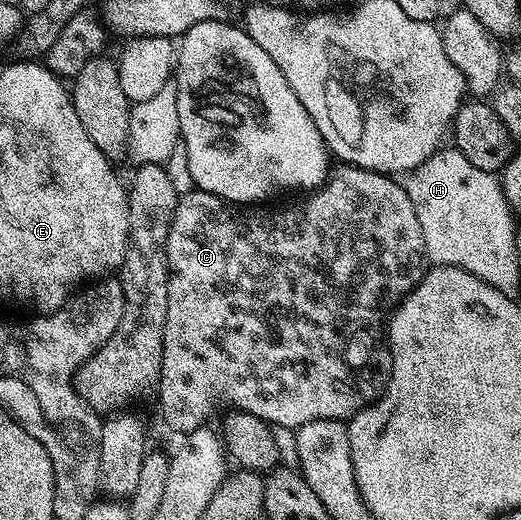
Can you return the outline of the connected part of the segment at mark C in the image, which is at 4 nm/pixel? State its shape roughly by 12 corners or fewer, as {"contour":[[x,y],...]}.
{"contour":[[339,163],[169,227],[159,405],[300,429],[391,377],[425,272],[394,176]]}

